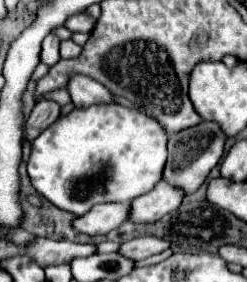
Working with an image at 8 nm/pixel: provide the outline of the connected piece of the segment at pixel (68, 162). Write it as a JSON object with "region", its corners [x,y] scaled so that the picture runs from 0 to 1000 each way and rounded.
{"region":[[[381,369],[364,383],[300,383],[283,404],[243,411],[186,468],[130,504],[113,567],[113,617],[130,660],[194,702],[219,730],[291,759],[348,759],[405,716],[502,716],[607,681],[648,638],[672,582],[680,468],[664,447],[567,383],[510,383],[486,369]]]}

